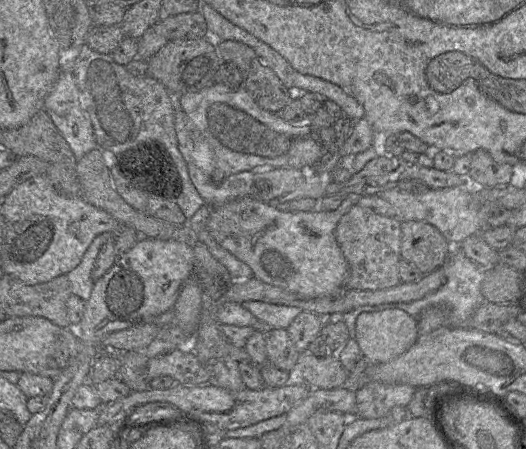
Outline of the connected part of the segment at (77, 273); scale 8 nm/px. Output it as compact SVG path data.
M105 232L96 236L78 266L66 274L71 283L72 294L77 295L84 301L90 298L95 284L95 280L92 278L92 270L98 254L113 235L114 233Z

